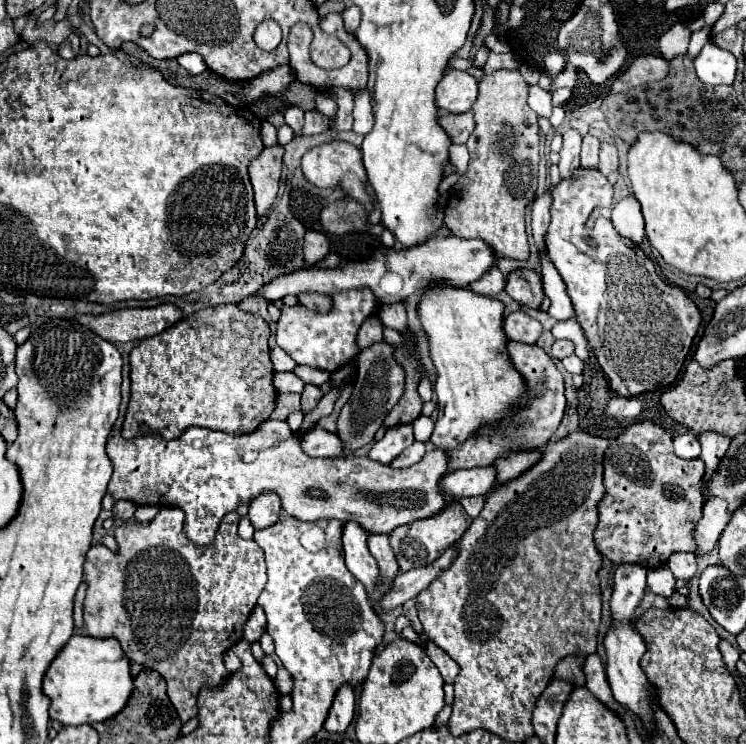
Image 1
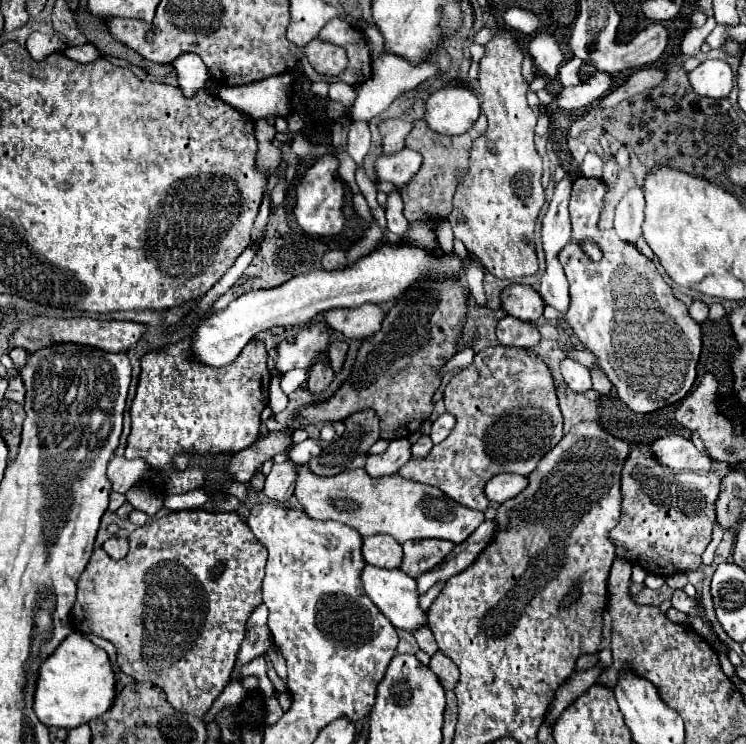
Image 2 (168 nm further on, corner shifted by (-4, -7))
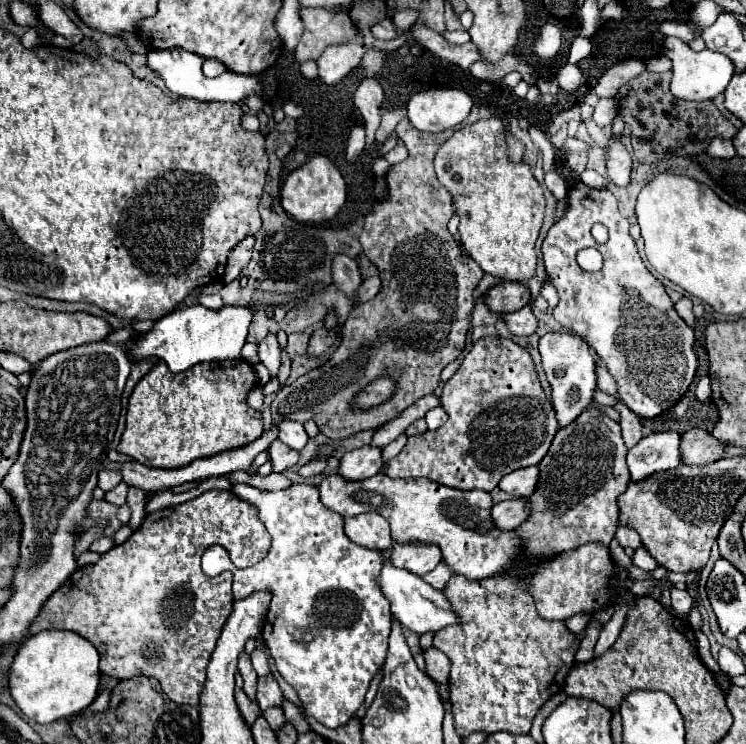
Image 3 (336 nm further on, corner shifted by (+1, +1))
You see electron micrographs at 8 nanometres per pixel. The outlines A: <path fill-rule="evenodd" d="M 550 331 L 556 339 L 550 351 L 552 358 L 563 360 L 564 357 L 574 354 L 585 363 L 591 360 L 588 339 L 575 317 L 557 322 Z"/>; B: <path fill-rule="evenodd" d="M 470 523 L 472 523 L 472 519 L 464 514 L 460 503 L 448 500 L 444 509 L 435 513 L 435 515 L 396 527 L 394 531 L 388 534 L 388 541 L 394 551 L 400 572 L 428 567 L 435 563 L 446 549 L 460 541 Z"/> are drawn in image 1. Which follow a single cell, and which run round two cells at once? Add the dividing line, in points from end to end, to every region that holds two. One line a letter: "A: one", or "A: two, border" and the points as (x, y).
A: two, border (556, 340), (569, 340), (573, 344), (574, 353)
B: one

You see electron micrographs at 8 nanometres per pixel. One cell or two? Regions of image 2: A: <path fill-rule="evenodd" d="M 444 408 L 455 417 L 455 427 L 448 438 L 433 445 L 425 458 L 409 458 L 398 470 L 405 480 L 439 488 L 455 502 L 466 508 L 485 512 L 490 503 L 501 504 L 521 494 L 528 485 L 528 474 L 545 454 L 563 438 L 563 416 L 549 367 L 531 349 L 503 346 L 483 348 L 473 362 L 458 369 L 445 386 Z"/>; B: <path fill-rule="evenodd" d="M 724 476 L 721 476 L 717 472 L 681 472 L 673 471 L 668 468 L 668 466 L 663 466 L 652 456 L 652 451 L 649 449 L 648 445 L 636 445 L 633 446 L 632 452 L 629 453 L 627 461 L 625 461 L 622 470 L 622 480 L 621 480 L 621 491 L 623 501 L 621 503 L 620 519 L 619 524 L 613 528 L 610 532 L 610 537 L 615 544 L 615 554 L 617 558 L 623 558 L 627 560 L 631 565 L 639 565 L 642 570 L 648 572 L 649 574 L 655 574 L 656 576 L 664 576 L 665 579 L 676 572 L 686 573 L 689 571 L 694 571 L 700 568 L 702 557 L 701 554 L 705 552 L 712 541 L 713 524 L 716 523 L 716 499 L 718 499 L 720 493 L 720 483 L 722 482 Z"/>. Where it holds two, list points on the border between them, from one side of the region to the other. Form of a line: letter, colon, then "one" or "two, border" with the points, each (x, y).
A: two, border (527, 475), (504, 472), (491, 477), (484, 486), (484, 493), (490, 502)
B: one

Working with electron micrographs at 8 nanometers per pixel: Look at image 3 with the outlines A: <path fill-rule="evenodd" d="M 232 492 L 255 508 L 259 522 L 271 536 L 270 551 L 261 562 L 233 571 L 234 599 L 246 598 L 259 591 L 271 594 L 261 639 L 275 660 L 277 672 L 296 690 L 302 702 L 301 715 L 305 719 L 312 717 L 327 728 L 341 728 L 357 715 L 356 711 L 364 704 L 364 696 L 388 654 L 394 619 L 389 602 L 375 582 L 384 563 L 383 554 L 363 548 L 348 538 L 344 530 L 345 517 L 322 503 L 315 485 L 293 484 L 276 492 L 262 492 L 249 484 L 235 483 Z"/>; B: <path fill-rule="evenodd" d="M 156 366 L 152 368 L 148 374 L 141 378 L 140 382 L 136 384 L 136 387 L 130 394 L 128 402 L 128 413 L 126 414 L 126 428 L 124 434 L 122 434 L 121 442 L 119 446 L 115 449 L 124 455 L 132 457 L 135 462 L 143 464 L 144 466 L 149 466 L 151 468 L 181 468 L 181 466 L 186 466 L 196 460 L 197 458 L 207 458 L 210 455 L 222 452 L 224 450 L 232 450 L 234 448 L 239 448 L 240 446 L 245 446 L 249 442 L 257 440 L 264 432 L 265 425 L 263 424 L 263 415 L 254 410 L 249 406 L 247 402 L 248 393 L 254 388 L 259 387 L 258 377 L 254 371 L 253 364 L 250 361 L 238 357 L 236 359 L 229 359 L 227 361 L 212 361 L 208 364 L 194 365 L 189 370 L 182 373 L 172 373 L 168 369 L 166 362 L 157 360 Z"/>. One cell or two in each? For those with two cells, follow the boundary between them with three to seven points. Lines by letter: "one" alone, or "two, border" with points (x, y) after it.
A: one
B: one

